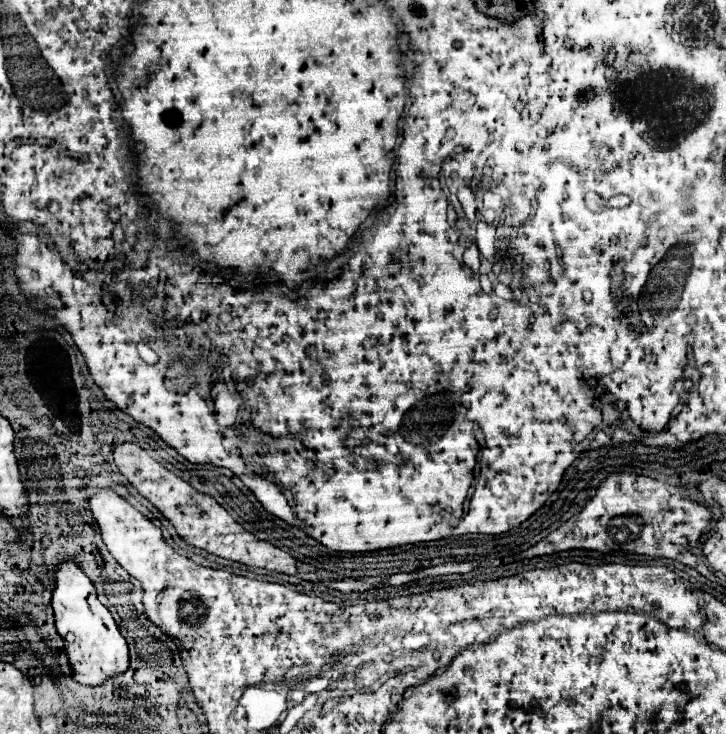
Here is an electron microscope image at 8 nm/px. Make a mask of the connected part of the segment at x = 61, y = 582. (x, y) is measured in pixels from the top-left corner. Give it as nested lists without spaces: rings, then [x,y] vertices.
[[[66,560],[56,570],[56,588],[52,596],[56,630],[66,642],[66,654],[72,666],[72,678],[84,686],[100,686],[108,678],[128,670],[128,644],[122,638],[112,614],[98,600],[94,584],[84,576],[74,560]]]

